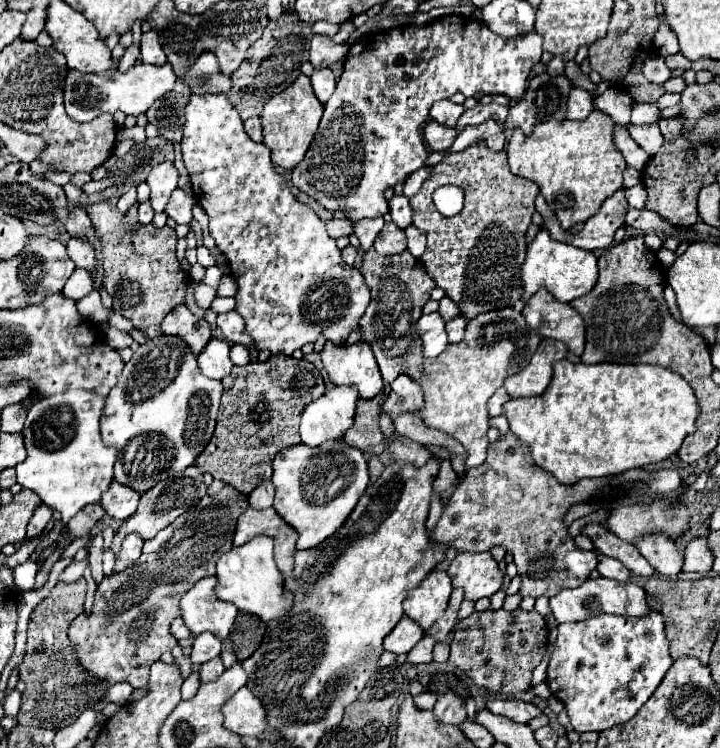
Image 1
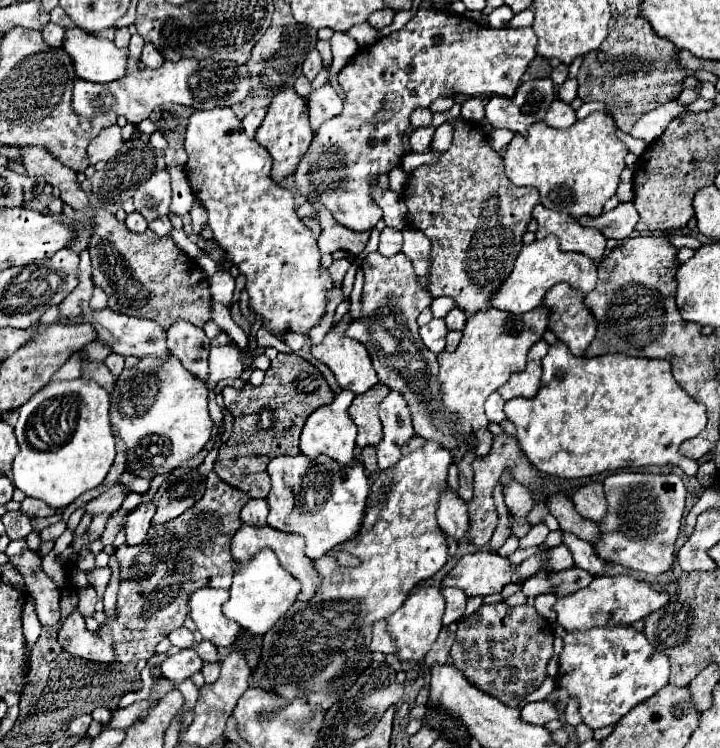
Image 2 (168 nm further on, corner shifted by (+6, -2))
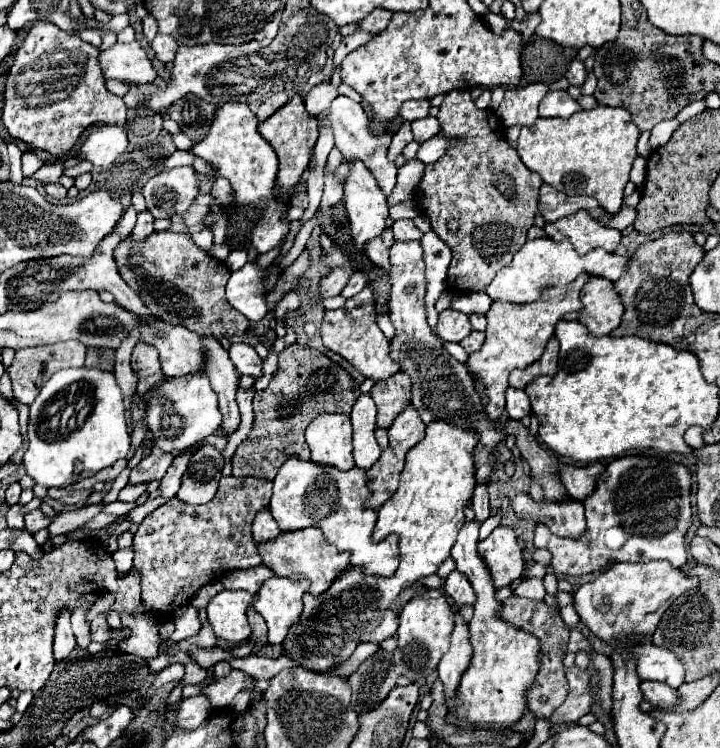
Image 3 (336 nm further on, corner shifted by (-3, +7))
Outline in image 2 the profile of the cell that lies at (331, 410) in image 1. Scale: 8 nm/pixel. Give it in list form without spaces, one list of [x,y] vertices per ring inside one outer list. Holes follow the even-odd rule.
[[[342,390],[340,394],[334,396],[334,402],[330,404],[324,404],[320,408],[316,408],[304,428],[302,428],[302,436],[300,436],[300,452],[306,454],[308,458],[316,458],[318,454],[326,454],[338,462],[348,464],[352,458],[354,458],[354,440],[356,440],[356,424],[352,422],[350,414],[348,414],[348,406],[352,404],[354,400],[354,392],[348,392],[348,390]]]

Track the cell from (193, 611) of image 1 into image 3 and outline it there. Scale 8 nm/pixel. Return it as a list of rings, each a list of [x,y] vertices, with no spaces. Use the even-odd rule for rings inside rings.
[[[221,591],[207,605],[207,617],[219,639],[239,645],[249,639],[251,627],[245,615],[253,595],[247,591]]]

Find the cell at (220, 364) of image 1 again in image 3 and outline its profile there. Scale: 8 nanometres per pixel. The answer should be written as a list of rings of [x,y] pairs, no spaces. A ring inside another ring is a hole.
[[[233,343],[229,349],[229,357],[237,367],[239,375],[251,375],[255,379],[263,375],[263,359],[257,355],[257,351],[251,345]]]

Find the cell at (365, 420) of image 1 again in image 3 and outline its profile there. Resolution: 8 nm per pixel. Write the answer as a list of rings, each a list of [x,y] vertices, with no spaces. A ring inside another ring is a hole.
[[[395,373],[389,379],[377,381],[371,389],[377,403],[377,427],[389,429],[393,419],[411,403],[411,381],[405,373]]]

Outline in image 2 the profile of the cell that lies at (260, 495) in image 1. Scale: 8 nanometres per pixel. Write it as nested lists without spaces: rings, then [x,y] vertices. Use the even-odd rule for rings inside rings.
[[[252,498],[244,508],[242,508],[242,522],[246,524],[254,524],[254,526],[262,526],[266,524],[266,516],[268,516],[268,504],[264,498]]]

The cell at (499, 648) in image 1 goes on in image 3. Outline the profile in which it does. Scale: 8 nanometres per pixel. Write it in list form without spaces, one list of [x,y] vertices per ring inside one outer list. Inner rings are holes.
[[[511,595],[507,601],[503,601],[503,611],[501,617],[515,627],[533,633],[541,641],[541,669],[537,673],[533,689],[527,693],[529,699],[529,709],[537,719],[547,719],[553,715],[553,711],[565,701],[565,695],[569,693],[569,683],[565,679],[565,669],[563,669],[563,659],[567,653],[567,643],[569,643],[569,627],[563,623],[559,609],[549,607],[543,601],[533,601],[525,597]]]

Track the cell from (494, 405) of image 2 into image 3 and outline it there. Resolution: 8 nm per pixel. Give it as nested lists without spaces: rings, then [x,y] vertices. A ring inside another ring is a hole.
[[[509,387],[507,389],[507,415],[511,419],[523,419],[525,415],[529,415],[531,411],[531,405],[529,405],[529,397],[525,391],[521,389],[513,389]]]

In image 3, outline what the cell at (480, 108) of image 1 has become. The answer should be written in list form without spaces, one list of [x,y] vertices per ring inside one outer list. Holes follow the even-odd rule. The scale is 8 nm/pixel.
[[[437,135],[437,137],[433,137],[433,139],[425,141],[425,143],[419,147],[419,151],[417,151],[415,159],[419,159],[419,161],[421,161],[421,163],[425,163],[425,165],[435,163],[435,161],[445,153],[447,143],[449,143],[449,141],[447,141],[445,137]]]

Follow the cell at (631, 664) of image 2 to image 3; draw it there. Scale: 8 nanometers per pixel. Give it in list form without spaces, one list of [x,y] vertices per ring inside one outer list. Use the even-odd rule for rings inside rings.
[[[641,643],[633,653],[637,657],[637,673],[643,681],[663,681],[673,689],[679,689],[685,683],[685,669],[669,649]]]

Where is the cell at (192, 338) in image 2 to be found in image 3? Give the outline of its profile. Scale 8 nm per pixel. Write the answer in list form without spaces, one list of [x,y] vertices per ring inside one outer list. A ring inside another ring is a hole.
[[[209,335],[201,337],[207,357],[205,375],[211,381],[213,391],[219,395],[219,411],[223,415],[223,435],[231,435],[239,427],[239,407],[237,407],[237,389],[239,389],[239,373],[235,365],[231,363],[227,351],[221,347],[221,343]]]

